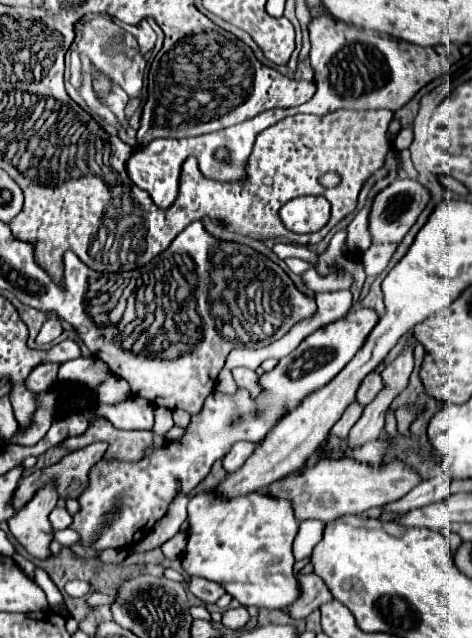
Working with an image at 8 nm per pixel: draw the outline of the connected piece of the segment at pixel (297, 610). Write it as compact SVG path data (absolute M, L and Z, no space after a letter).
M308 573L308 575L298 575L300 581L300 599L290 605L286 611L300 619L300 617L308 617L312 611L320 609L322 605L326 605L328 601L334 599L334 595L330 593L330 589L324 585L324 581L320 581L320 577L316 577L316 573Z

